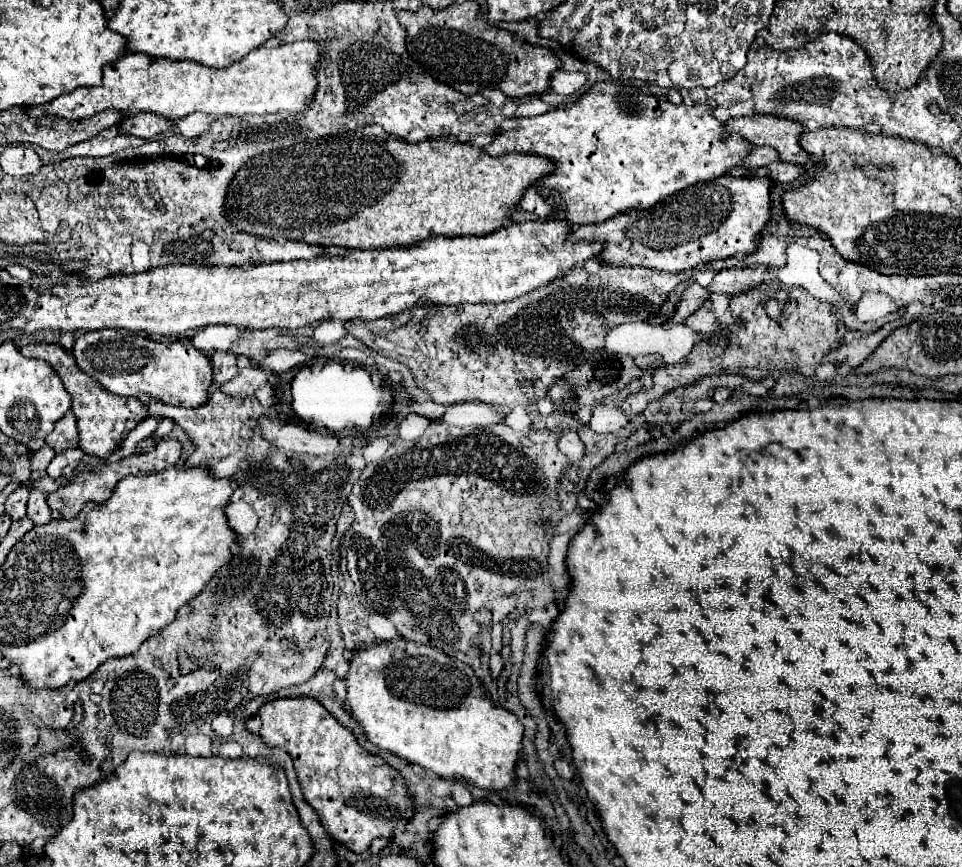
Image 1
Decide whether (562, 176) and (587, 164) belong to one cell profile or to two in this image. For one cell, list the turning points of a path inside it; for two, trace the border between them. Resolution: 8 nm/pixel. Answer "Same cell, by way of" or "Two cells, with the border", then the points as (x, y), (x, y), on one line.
Same cell, by way of (568, 182)

